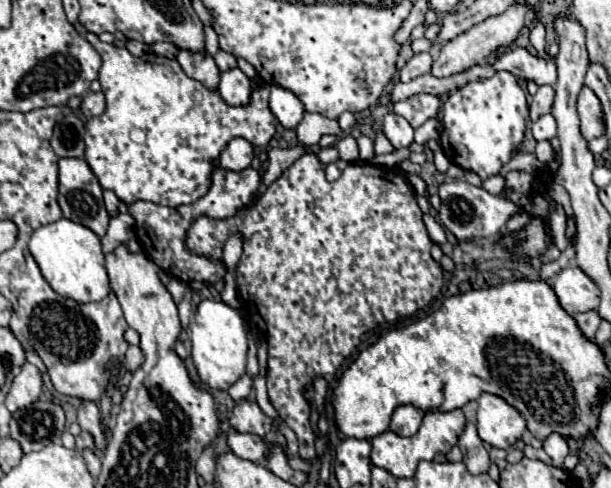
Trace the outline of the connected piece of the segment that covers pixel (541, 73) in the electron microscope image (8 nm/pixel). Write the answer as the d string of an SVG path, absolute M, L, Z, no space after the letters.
M517 46L507 50L493 66L481 66L479 76L485 80L495 70L507 70L517 78L535 80L539 86L541 84L553 86L557 82L557 68L553 58L535 58L525 48L517 48Z

